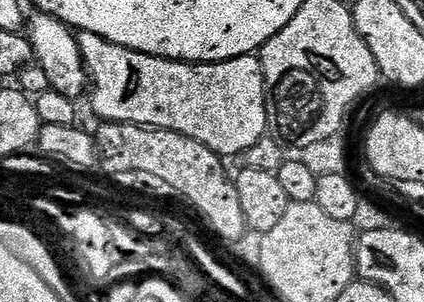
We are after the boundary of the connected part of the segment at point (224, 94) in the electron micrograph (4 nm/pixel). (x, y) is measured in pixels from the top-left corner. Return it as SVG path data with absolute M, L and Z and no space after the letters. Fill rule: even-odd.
M87 31L81 32L77 36L77 41L80 53L86 62L86 71L90 75L92 90L89 92L88 100L90 99L95 113L99 115L99 120L108 123L134 123L137 127L156 127L160 131L175 131L192 141L200 141L200 145L212 149L220 157L233 157L244 153L245 150L252 149L267 134L266 82L262 72L262 61L257 54L236 57L223 63L180 63L177 59L161 59L148 53L124 49L124 45L112 45L112 41L104 41L104 37L96 37L96 33L88 33Z

